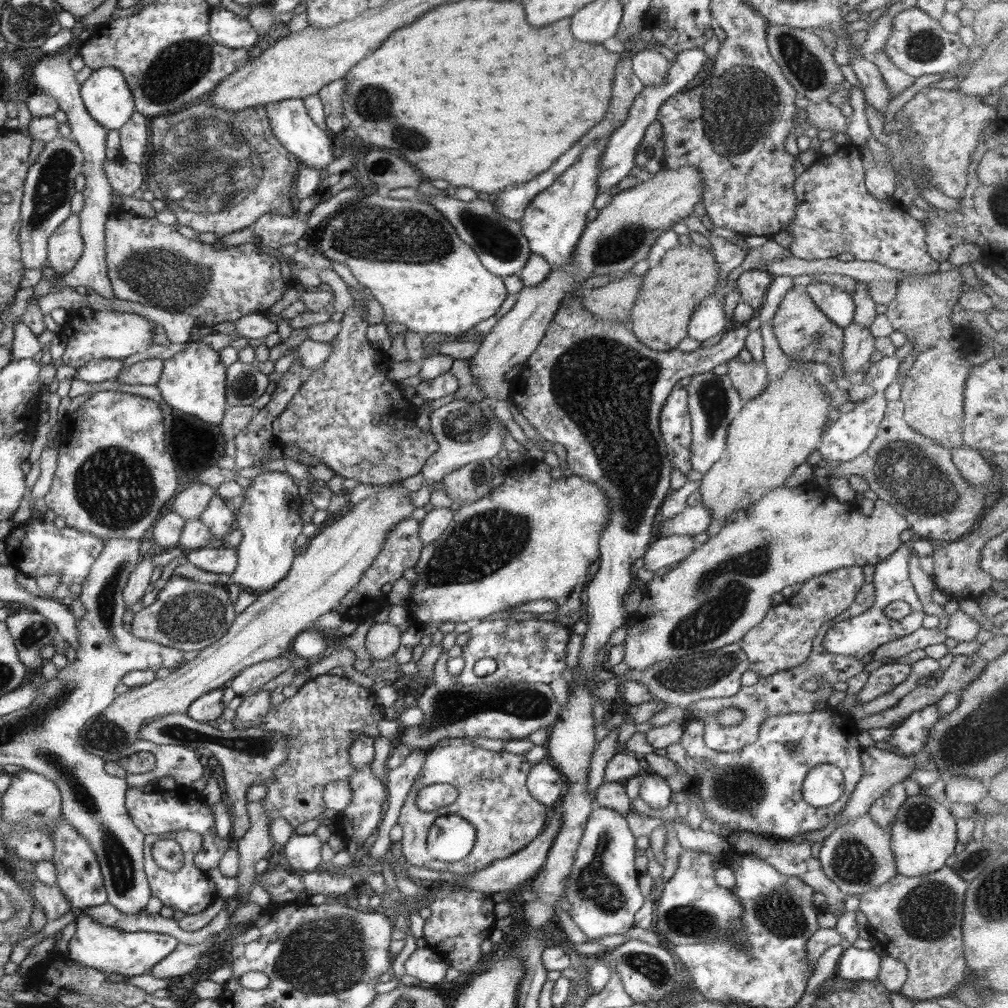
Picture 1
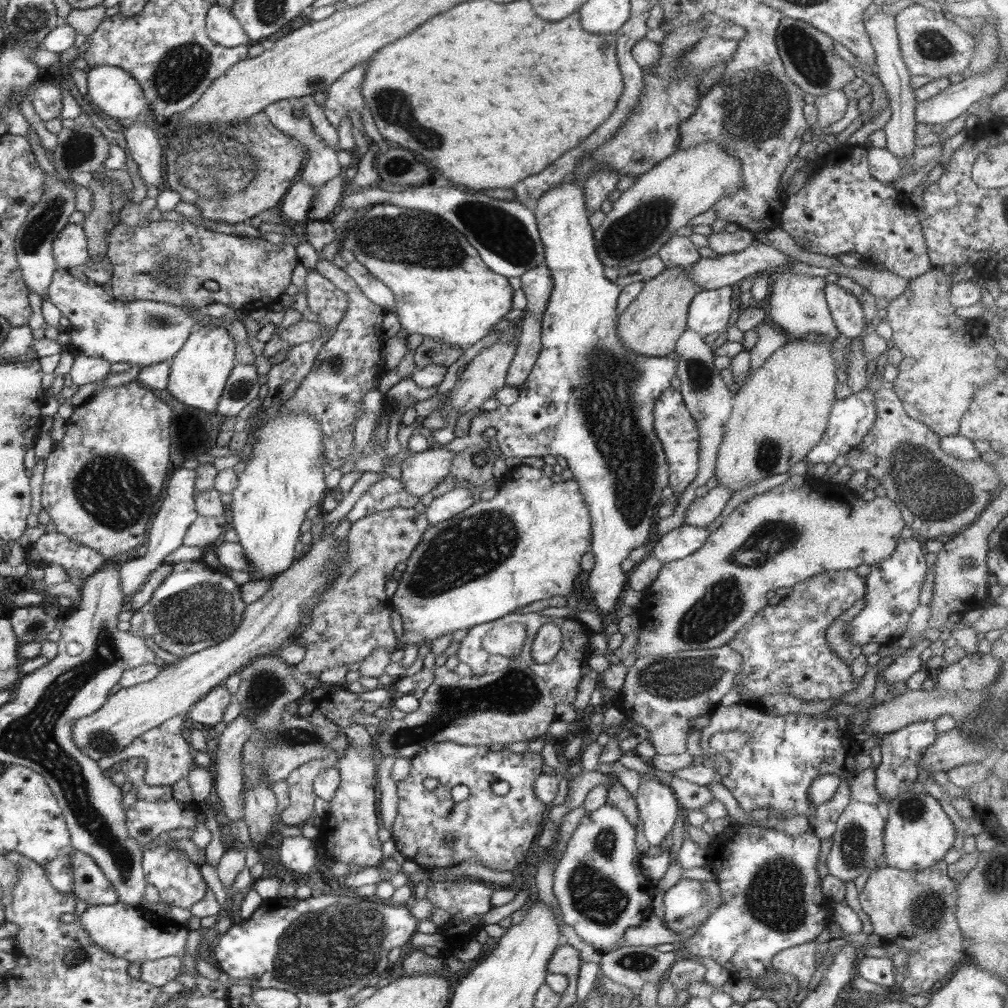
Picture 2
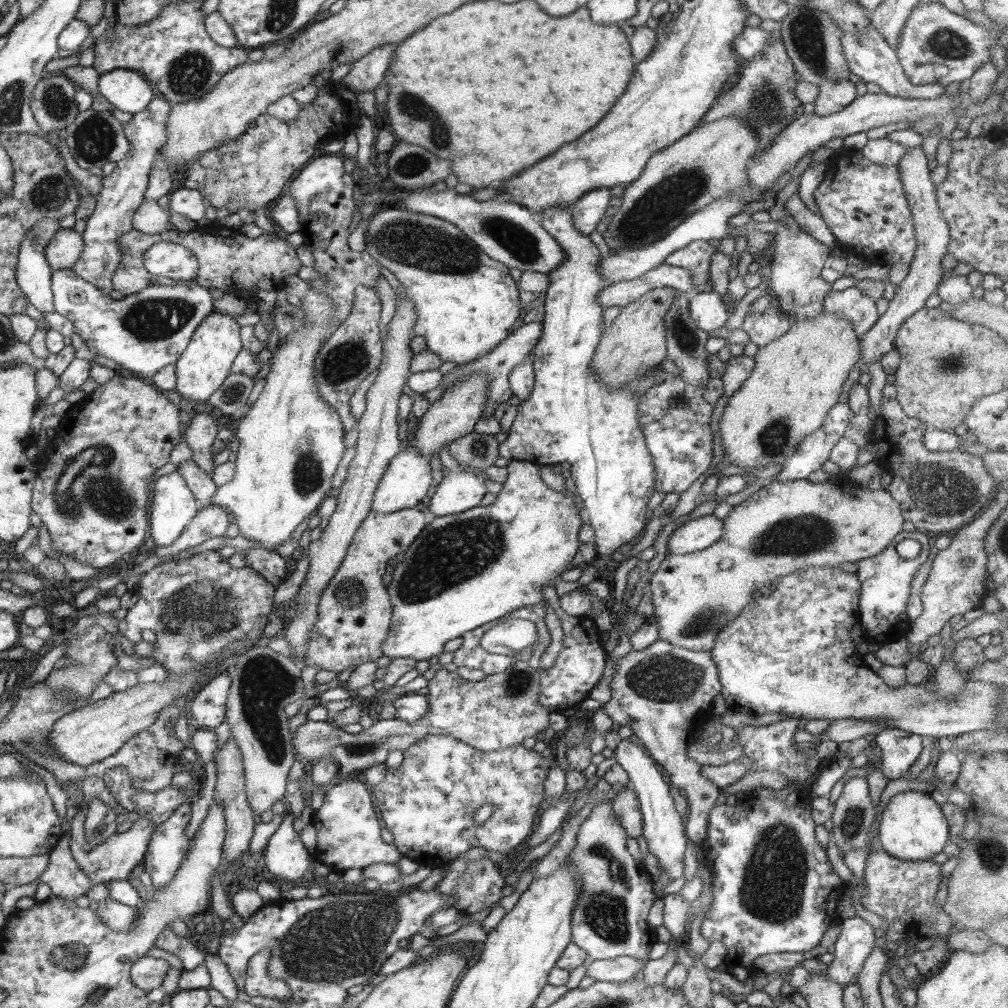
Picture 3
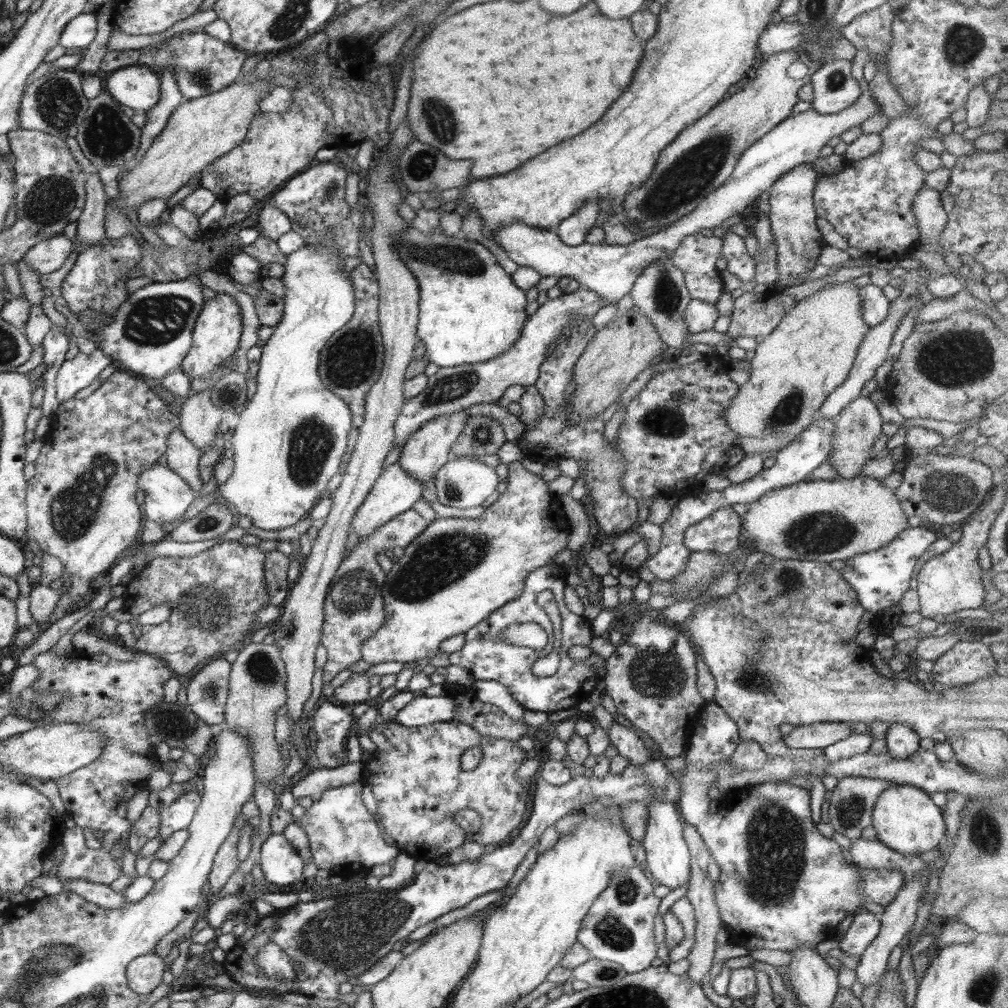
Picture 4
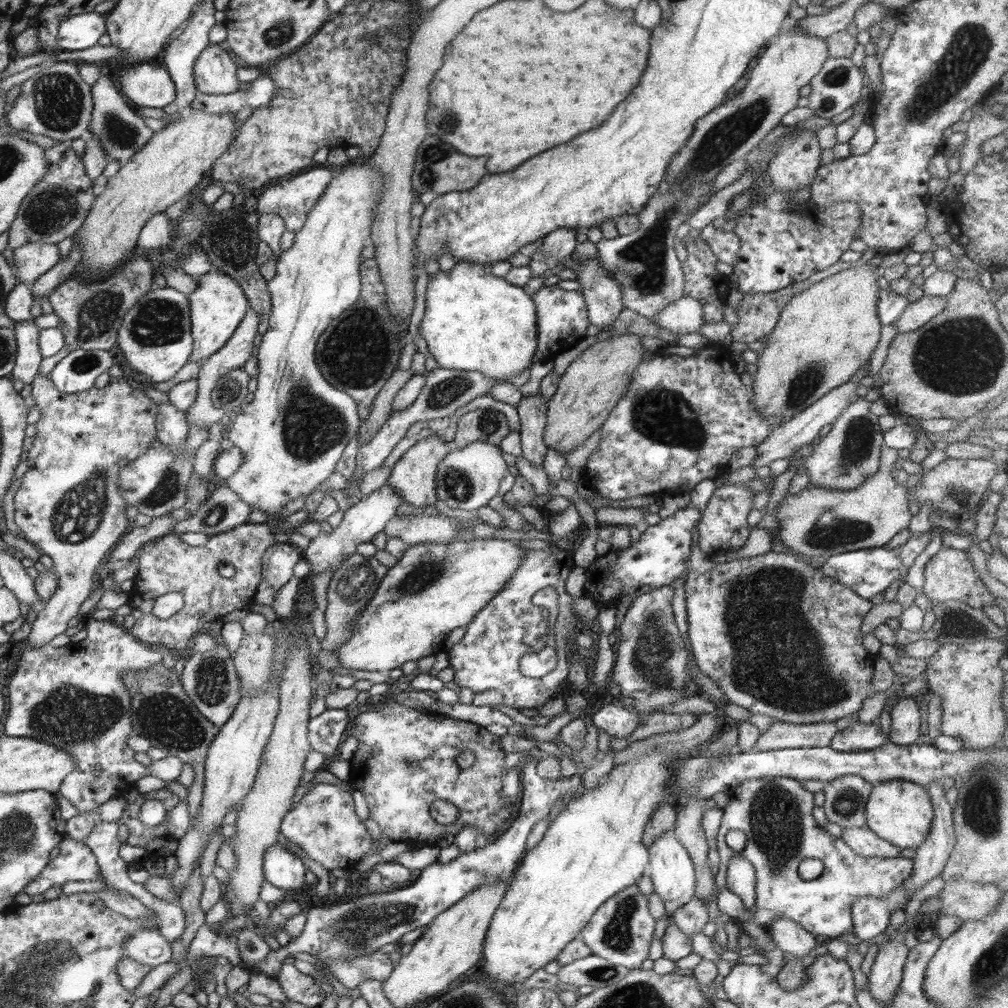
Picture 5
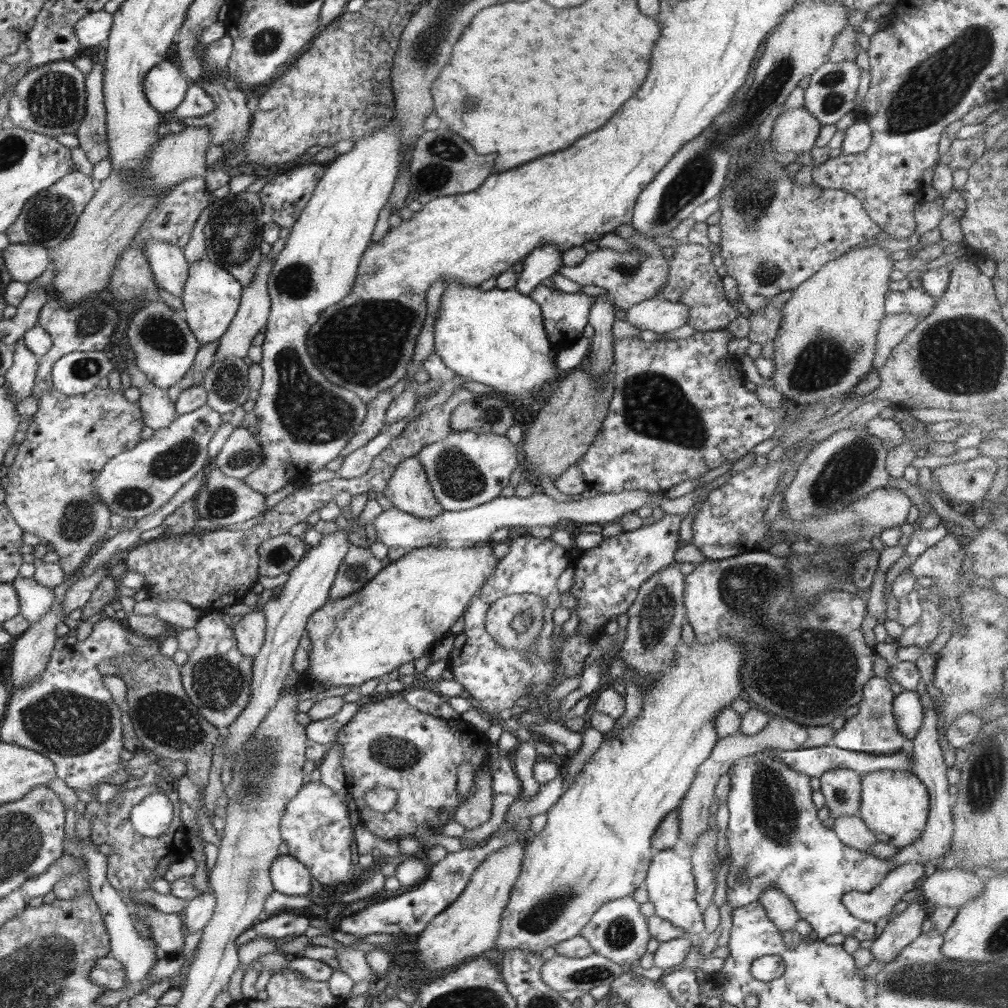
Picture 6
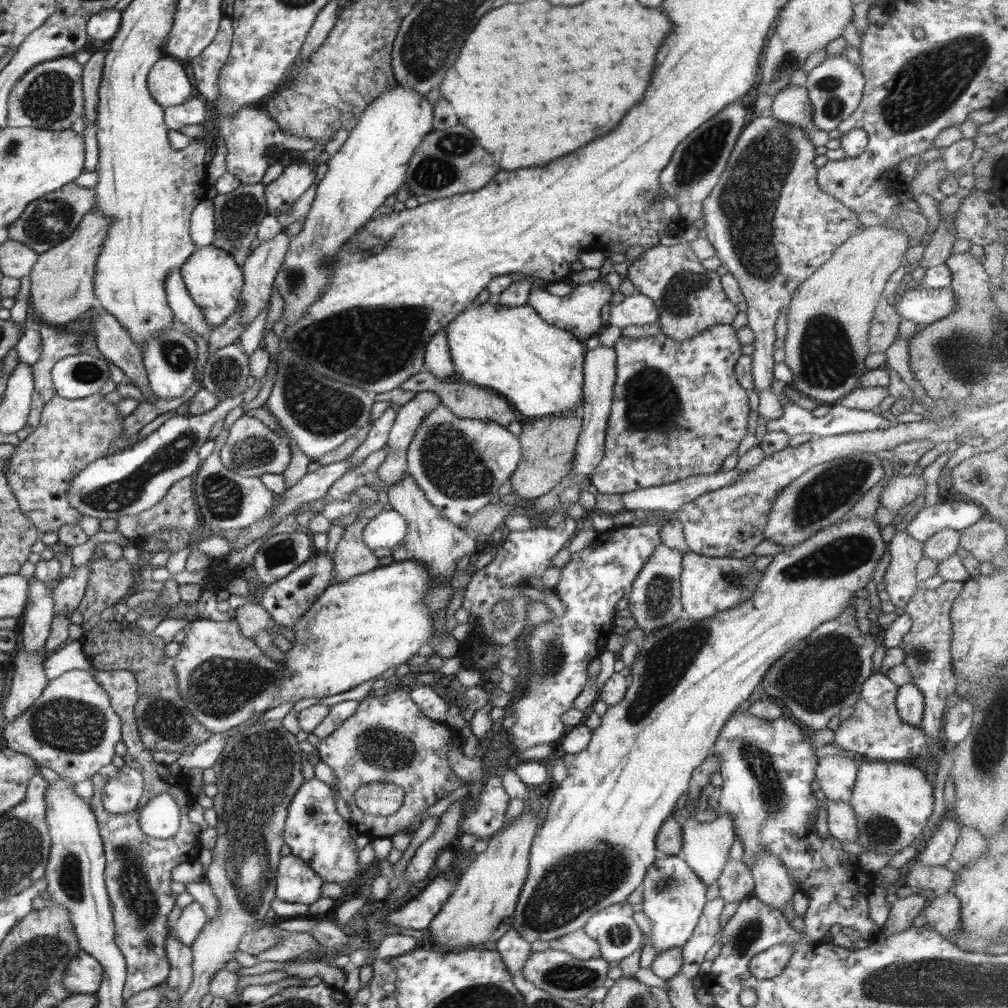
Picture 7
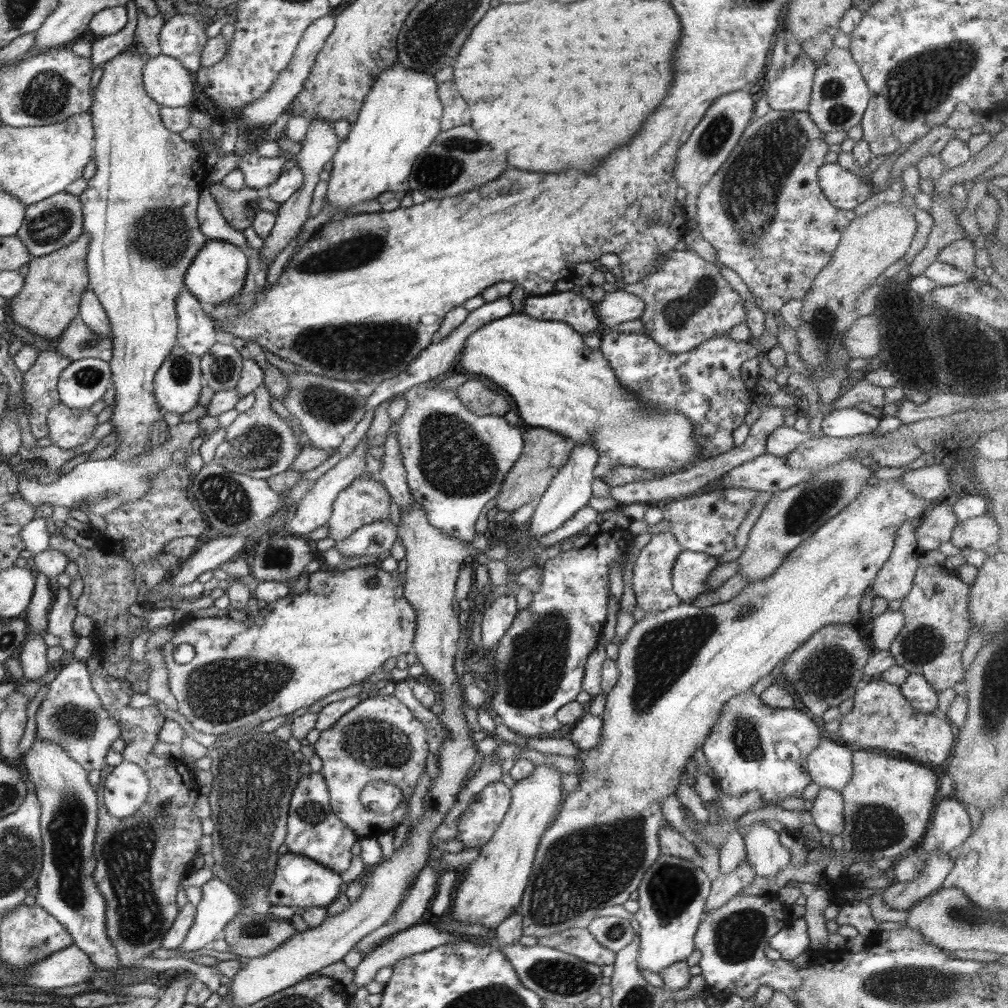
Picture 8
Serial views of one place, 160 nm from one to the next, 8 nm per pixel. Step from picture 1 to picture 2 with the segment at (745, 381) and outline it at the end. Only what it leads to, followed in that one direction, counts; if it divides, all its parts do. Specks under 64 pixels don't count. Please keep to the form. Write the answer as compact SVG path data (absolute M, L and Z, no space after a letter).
M769 319L756 327L759 337L756 344L754 344L754 348L749 351L752 362L750 365L750 373L760 368L778 348L781 348L785 343L789 342L783 330Z

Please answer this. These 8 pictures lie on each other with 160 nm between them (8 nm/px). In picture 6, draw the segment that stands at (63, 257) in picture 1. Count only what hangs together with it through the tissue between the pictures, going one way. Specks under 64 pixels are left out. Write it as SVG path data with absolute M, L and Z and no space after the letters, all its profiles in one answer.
M10 243L2 252L6 268L18 282L30 283L52 264L50 249L40 243Z

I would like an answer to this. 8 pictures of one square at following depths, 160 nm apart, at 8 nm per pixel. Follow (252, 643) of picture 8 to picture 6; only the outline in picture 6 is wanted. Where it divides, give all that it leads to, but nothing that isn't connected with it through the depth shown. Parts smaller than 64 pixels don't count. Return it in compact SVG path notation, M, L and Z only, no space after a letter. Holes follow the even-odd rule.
M448 545L446 547L424 547L407 550L407 554L402 556L398 561L390 563L386 567L384 566L384 569L378 572L378 575L370 583L366 584L366 587L358 589L358 592L352 593L352 595L340 597L332 601L328 600L328 603L324 604L324 607L317 612L314 612L308 620L305 634L308 634L311 641L311 652L309 653L310 669L301 675L300 681L306 683L321 682L326 683L328 686L355 686L358 688L364 682L368 682L368 680L374 680L374 678L388 675L393 670L396 670L396 668L398 669L402 664L406 664L406 662L412 662L416 658L429 655L435 643L447 636L454 623L458 622L458 619L468 609L470 601L480 593L480 589L488 581L488 577L492 576L492 573L496 571L499 560L494 556L492 549L490 546L479 545L454 549L452 545ZM218 611L202 616L194 629L199 642L189 652L188 661L179 667L181 681L188 699L198 708L199 714L224 731L246 710L250 700L253 658L238 651L233 630Z

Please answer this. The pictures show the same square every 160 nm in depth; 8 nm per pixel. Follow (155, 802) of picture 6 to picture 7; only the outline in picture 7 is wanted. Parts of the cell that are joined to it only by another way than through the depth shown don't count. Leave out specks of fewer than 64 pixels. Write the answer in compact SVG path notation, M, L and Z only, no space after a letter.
M170 793L151 798L140 810L138 822L142 832L150 838L167 840L180 826L180 806Z

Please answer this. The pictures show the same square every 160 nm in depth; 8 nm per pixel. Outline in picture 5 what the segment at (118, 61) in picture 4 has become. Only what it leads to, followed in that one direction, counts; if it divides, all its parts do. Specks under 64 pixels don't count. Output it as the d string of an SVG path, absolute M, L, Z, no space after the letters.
M210 42L195 66L198 91L202 94L233 94L240 89L237 69L240 63L225 45Z

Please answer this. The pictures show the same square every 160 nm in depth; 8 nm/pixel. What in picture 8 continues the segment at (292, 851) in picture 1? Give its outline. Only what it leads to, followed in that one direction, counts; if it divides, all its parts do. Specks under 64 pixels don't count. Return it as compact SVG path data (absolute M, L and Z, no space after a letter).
M288 852L278 857L267 897L272 905L290 906L294 909L299 906L304 909L310 906L328 907L337 900L343 883L340 875L307 856Z

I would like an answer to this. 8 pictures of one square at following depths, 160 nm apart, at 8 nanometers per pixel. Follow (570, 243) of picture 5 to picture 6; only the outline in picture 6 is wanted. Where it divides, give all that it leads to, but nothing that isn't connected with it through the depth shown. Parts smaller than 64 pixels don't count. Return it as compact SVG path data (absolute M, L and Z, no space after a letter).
M556 245L539 246L532 250L524 258L524 265L514 289L529 295L530 291L541 285L546 278L559 272L563 265L562 255L563 252Z

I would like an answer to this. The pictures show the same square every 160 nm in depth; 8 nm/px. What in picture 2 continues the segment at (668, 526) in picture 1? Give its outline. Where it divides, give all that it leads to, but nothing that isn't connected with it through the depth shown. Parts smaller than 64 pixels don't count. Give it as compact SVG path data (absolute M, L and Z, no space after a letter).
M717 486L708 491L700 498L696 497L689 505L685 512L683 524L688 526L707 527L714 522L726 502L732 497L732 492L725 486Z

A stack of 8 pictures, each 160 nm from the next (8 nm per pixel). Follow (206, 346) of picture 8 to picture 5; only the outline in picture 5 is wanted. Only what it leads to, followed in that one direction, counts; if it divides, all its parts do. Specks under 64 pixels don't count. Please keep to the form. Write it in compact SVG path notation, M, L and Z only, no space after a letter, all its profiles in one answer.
M164 212L150 218L150 222L142 228L137 240L136 252L150 257L152 252L165 248L172 242L172 226Z

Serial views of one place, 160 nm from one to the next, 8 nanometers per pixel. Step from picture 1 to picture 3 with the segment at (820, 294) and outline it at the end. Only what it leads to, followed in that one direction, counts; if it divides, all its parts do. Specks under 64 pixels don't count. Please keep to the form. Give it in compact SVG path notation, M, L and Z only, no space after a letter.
M856 287L830 291L824 297L823 310L838 318L847 318L859 337L866 334L880 318L875 300L864 296Z

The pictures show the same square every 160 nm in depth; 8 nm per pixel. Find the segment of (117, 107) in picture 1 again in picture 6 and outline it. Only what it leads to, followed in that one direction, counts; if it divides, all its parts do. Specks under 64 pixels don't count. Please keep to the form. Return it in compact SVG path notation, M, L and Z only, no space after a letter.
M167 59L153 68L144 84L150 105L165 115L175 111L185 101L189 86L190 82L182 74L182 68Z

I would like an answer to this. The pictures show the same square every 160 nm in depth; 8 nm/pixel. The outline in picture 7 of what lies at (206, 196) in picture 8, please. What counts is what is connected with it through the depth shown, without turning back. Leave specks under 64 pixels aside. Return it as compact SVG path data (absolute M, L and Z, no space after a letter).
M207 198L197 204L192 212L190 223L190 236L194 244L197 247L210 245L215 234L218 233L213 201Z

